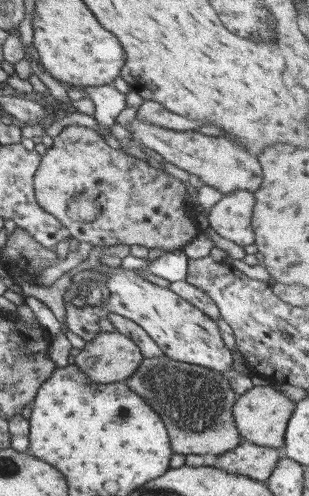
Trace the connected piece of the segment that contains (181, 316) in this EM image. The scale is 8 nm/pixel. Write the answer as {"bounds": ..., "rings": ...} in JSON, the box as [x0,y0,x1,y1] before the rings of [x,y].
{"bounds":[63,262,232,375],"rings":[[[97,262],[94,268],[87,270],[99,272],[105,277],[104,285],[109,291],[109,296],[102,308],[97,308],[95,305],[76,308],[63,300],[64,325],[68,332],[72,331],[87,342],[99,332],[97,324],[99,318],[107,318],[106,314],[109,313],[117,314],[139,325],[166,357],[177,362],[205,366],[219,374],[229,375],[232,364],[231,351],[223,343],[217,323],[198,310],[195,305],[191,305],[189,301],[169,289],[159,287],[131,270],[123,271],[120,267],[116,267],[111,274],[107,268],[101,267]]]}

